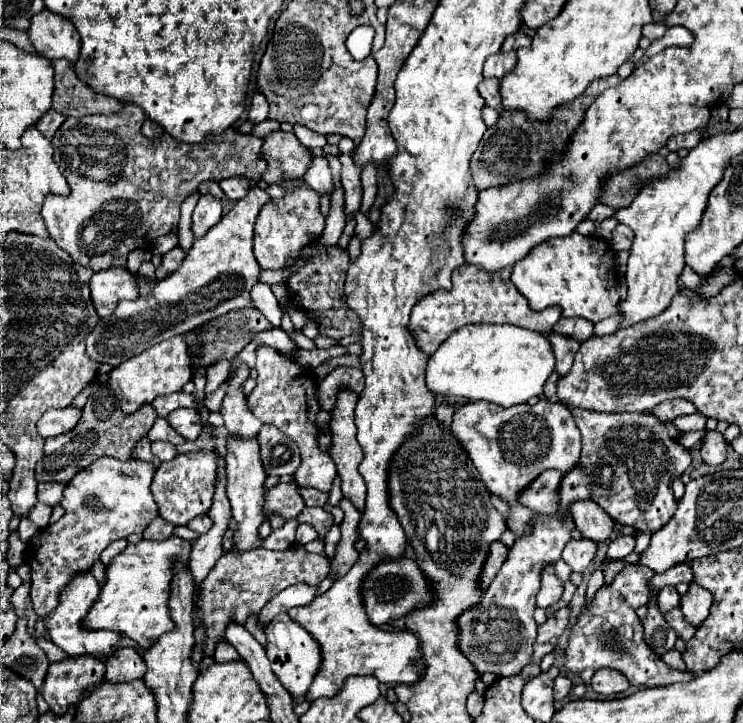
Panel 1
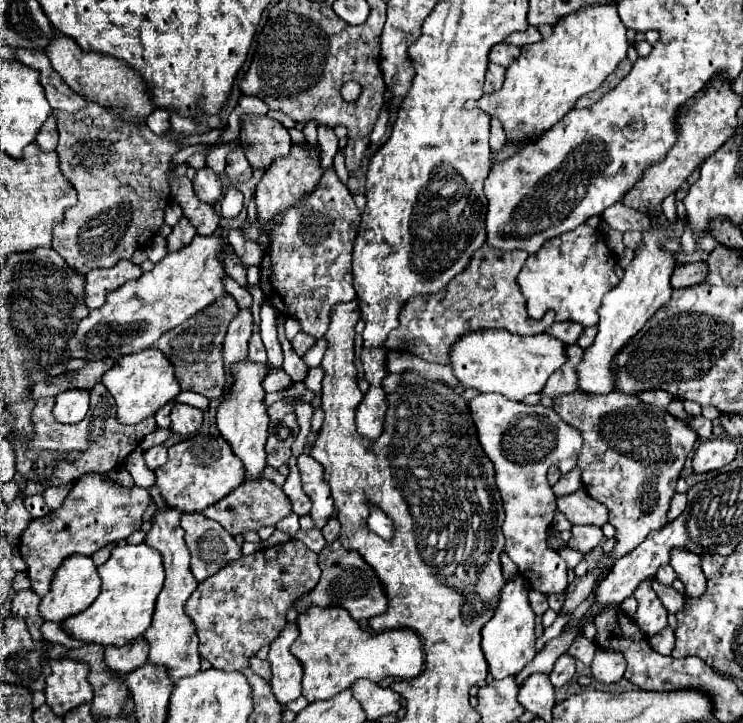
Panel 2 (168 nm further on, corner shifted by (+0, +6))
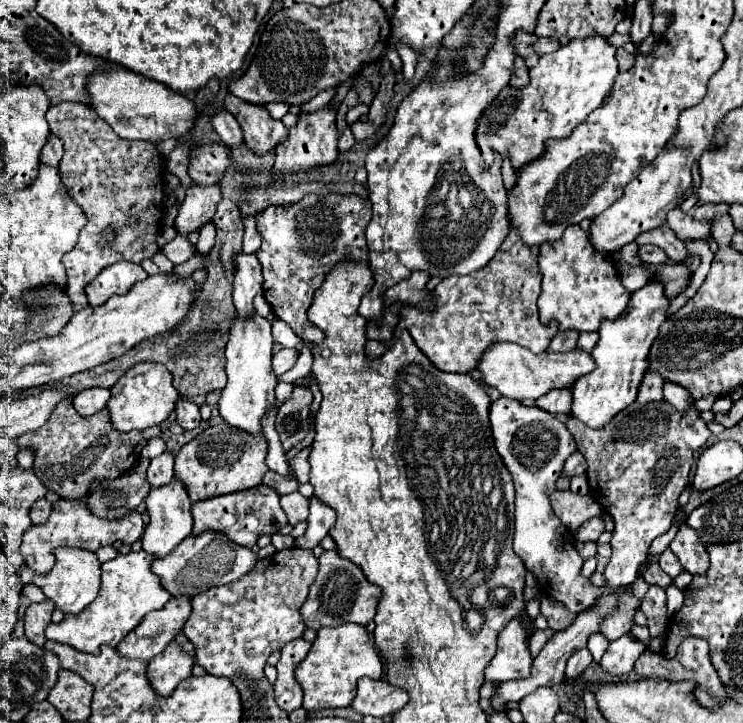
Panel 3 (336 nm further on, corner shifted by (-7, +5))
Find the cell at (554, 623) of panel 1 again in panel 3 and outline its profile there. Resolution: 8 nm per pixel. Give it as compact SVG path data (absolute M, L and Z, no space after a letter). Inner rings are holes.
M635 401L601 431L593 431L569 415L567 429L575 437L577 449L587 459L591 497L615 521L609 541L613 555L603 571L607 587L631 585L639 577L641 565L647 561L649 543L669 531L677 511L677 499L689 483L693 457L699 449L707 447L711 431L695 407L677 411L667 401Z

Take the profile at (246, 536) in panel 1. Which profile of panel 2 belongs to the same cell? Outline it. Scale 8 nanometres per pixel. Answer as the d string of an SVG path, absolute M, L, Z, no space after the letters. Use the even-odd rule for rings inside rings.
M250 360L242 362L238 366L238 372L234 372L234 390L224 396L218 412L216 412L216 424L220 434L230 444L236 458L244 464L244 482L254 482L262 478L262 472L266 468L266 452L264 444L268 438L268 414L264 406L264 388L262 378L268 374L266 364L254 364Z

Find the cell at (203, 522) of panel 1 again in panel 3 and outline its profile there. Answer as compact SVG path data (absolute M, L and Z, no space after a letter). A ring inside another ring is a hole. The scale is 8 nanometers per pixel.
M209 531L199 537L187 537L179 543L175 551L171 551L167 557L159 557L151 563L151 571L161 579L161 587L177 597L177 595L189 595L195 597L197 593L203 593L211 587L227 585L243 575L247 575L255 563L257 555L253 555L251 549L247 547L237 547L237 543L229 543L225 535L217 535L215 531Z

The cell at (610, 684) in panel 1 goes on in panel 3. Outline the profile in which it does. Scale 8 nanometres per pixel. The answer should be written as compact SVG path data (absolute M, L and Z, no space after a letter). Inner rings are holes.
M629 635L619 637L617 641L611 641L603 659L601 667L611 675L623 675L629 673L637 661L637 657L645 651L645 643L639 639L633 639Z

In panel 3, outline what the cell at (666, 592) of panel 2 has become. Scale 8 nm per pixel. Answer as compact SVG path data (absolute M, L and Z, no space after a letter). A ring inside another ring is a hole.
M649 563L649 567L643 569L643 579L649 585L659 585L659 587L667 587L671 583L671 579L661 571L661 567L657 563Z

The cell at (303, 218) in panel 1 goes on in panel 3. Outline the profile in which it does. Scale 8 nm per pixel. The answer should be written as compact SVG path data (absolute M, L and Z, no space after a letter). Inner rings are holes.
M331 103L323 109L317 109L313 113L299 113L299 121L295 127L289 129L289 135L283 143L275 147L275 165L273 171L291 173L291 171L307 171L313 167L321 167L331 163L337 157L337 127L335 127L335 115L337 107Z

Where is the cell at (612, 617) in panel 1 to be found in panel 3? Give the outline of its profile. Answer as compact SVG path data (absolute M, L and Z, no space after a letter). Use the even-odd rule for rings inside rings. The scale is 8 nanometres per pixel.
M687 637L682 641L677 650L677 655L673 659L665 659L663 655L653 655L651 651L645 651L637 663L635 663L635 673L639 677L647 679L669 679L669 681L695 681L699 687L695 691L695 699L699 699L705 707L717 707L723 703L727 697L723 683L717 677L717 671L713 669L709 661L709 643L701 637Z

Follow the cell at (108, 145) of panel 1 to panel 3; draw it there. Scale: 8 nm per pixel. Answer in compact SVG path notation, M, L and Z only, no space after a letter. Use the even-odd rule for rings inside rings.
M59 103L47 111L49 131L63 141L65 155L59 163L61 181L69 193L69 197L83 209L87 217L87 225L81 229L77 249L65 255L63 265L67 269L67 295L71 299L73 311L81 311L87 303L85 285L91 283L105 267L125 259L131 263L141 263L155 255L157 235L161 231L163 217L163 175L159 175L165 167L165 159L161 159L159 151L149 141L127 141L121 139L91 107L81 107L81 103Z

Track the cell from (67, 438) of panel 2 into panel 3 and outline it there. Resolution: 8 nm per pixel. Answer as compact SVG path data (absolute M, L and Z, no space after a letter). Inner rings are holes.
M63 399L55 407L45 427L21 435L17 443L21 449L23 447L35 449L33 471L49 491L55 491L61 499L81 499L83 495L87 495L87 489L95 479L101 477L117 479L125 475L131 467L135 467L145 443L151 437L159 435L161 435L159 427L149 427L145 431L129 431L125 435L117 433L109 427L107 409L83 417L75 411L71 399Z

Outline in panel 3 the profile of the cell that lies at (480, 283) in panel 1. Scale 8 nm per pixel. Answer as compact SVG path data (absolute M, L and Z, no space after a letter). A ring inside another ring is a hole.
M511 233L511 235L513 235L513 243L511 243L509 247L507 247L507 245L503 245L503 247L501 247L501 249L497 251L497 255L495 255L495 257L493 257L493 259L491 259L491 261L489 261L489 263L487 263L487 265L485 265L483 269L479 269L479 271L475 271L475 273L469 273L469 275L449 275L449 277L445 277L445 279L443 279L443 281L441 281L441 283L439 283L439 285L435 287L435 291L433 291L433 297L435 297L435 301L437 301L437 307L435 307L435 311L431 311L431 313L429 313L429 311L417 311L415 307L403 307L403 311L401 311L401 321L399 321L399 327L397 327L394 332L393 341L391 341L390 343L381 343L375 340L368 340L365 345L367 356L371 357L371 359L380 357L392 345L392 342L395 342L398 339L401 333L401 329L407 329L407 331L409 331L409 335L413 337L413 341L417 343L417 347L419 347L419 349L421 349L421 351L423 351L423 353L425 353L425 355L429 357L429 361L431 361L431 363L433 363L433 365L435 365L437 369L441 369L441 371L449 371L449 373L469 373L469 371L477 369L477 365L479 365L479 361L481 361L481 357L483 357L483 353L485 353L485 351L487 351L487 349L491 347L491 345L495 345L495 343L517 343L517 345L521 345L521 347L525 347L525 349L529 349L529 351L533 351L533 353L543 353L543 351L545 351L545 349L549 347L549 341L553 339L553 335L557 333L557 323L541 325L541 323L539 323L539 315L537 315L537 297L539 297L539 291L541 291L541 273L539 273L539 265L537 265L537 255L539 255L539 247L537 247L537 245L535 245L535 247L529 247L529 245L525 245L525 243L523 243L523 239L521 239L521 237L517 235L517 233Z

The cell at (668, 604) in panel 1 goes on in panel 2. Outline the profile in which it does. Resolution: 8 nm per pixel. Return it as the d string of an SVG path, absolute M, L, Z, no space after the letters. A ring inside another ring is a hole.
M662 566L662 570L658 570L656 578L658 578L660 584L664 584L664 586L672 586L672 582L676 580L676 572L674 572L672 566Z

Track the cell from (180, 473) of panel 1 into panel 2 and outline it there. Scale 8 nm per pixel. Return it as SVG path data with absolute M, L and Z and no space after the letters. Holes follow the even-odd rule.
M198 434L190 440L174 444L168 448L168 462L156 468L156 486L164 502L182 512L202 512L222 500L222 496L228 496L236 486L240 486L240 482L242 466L238 466L238 460L230 454L230 448L222 436L216 440L212 436Z

